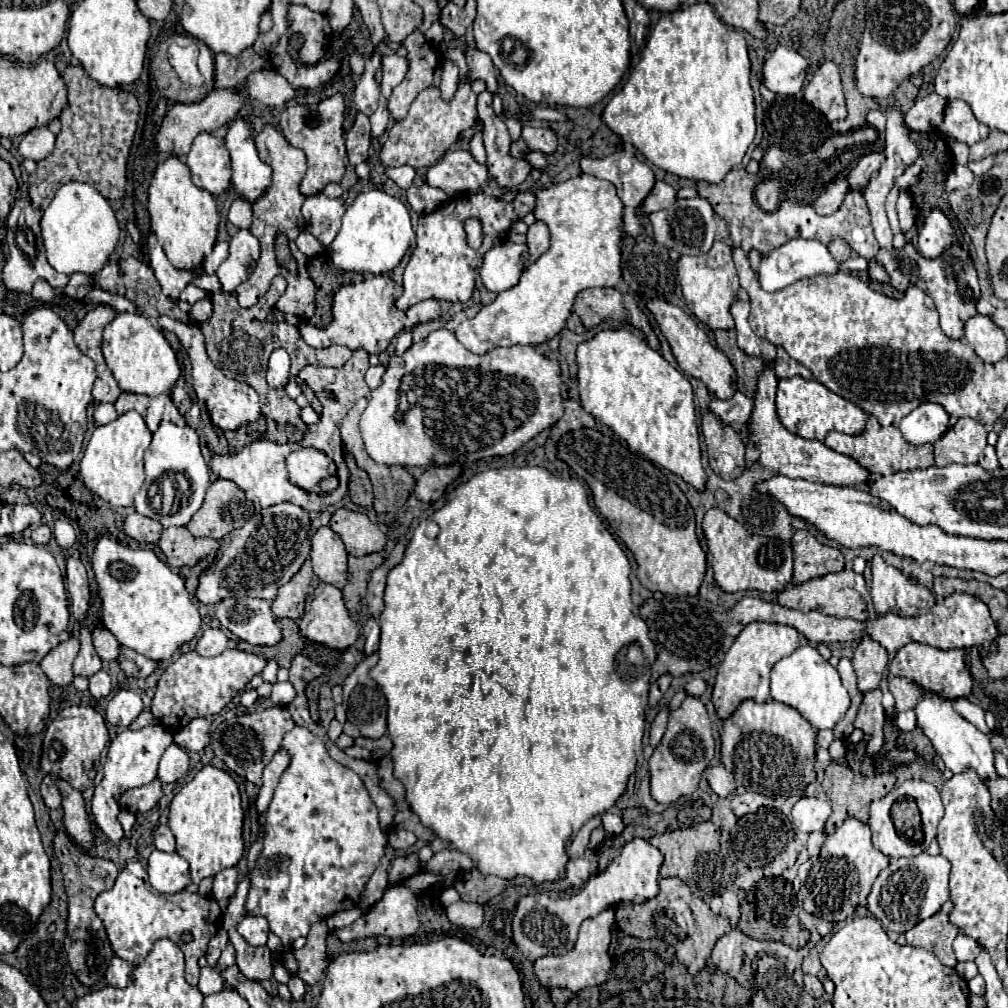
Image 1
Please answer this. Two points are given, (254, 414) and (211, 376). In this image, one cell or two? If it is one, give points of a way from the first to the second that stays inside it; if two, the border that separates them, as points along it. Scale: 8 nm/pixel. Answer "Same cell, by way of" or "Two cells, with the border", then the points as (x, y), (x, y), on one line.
Same cell, by way of (230, 395)

